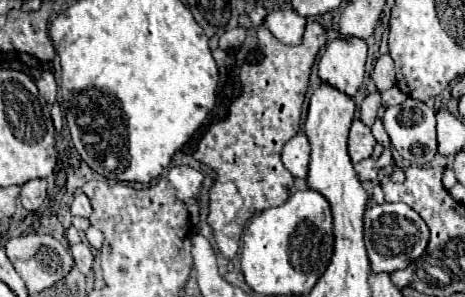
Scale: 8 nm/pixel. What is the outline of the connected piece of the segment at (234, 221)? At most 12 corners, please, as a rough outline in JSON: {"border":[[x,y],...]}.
{"border":[[261,25],[263,61],[193,153],[217,171],[207,221],[225,259],[283,205],[281,149],[327,31],[299,45]]}

